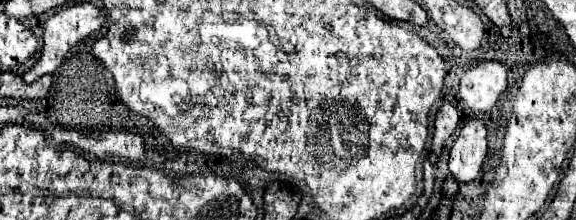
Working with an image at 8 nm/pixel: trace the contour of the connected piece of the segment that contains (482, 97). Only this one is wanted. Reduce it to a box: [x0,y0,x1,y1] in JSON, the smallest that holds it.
[458,62,506,112]

